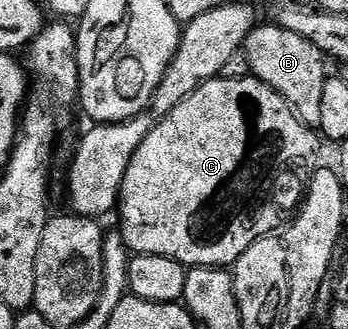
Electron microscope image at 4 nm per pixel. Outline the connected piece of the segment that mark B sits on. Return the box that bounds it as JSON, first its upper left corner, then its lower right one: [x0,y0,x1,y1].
[241,23,329,126]

